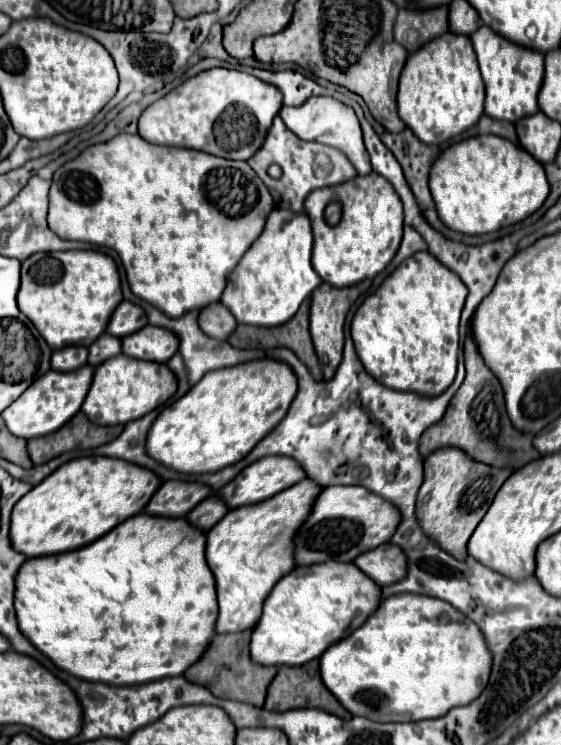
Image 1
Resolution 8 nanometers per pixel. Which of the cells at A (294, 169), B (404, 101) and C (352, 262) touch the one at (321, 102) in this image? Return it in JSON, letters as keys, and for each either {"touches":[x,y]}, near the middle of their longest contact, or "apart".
{"A":{"touches":[327,145]},"B":"apart","C":{"touches":[364,175]}}

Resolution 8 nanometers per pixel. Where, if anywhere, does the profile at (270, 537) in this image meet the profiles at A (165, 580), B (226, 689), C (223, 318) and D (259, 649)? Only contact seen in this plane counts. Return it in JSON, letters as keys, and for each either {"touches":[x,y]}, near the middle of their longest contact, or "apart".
{"A":{"touches":[215,583]},"B":{"touches":[235,631]},"C":"apart","D":{"touches":[269,594]}}

